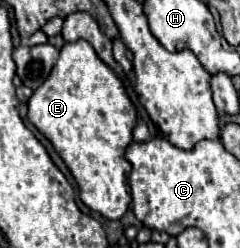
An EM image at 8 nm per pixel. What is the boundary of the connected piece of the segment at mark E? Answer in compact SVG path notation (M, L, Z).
M80 39L76 43L66 43L60 49L60 59L56 61L52 73L28 99L28 119L64 159L66 167L70 169L80 187L82 203L108 219L120 219L132 201L128 189L132 165L126 161L124 151L132 143L132 129L136 125L136 107L130 101L124 83L96 55L94 47L88 41Z

